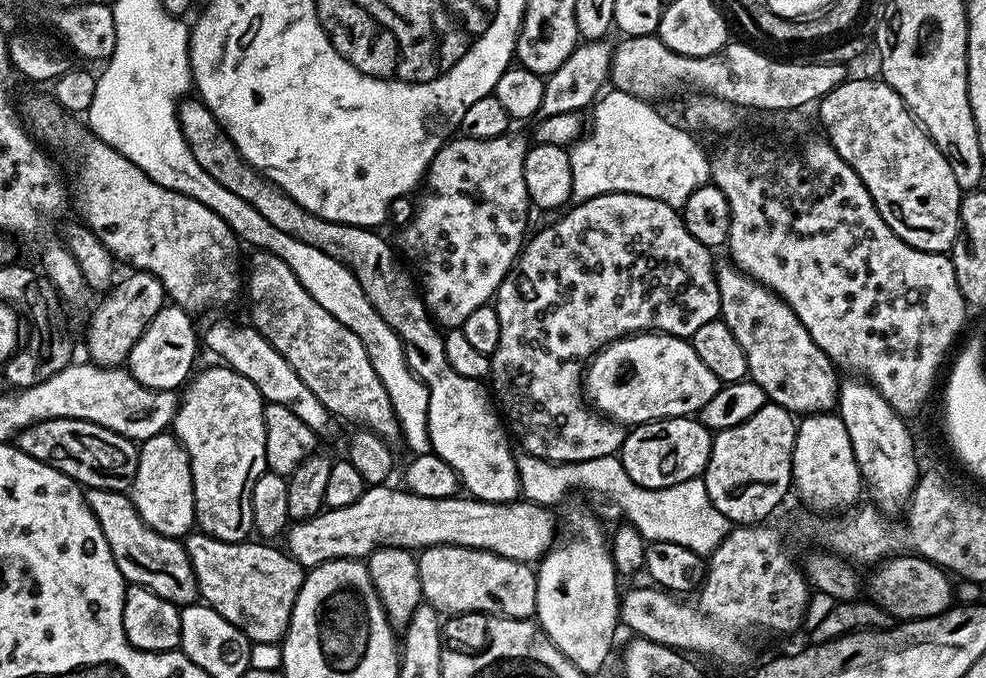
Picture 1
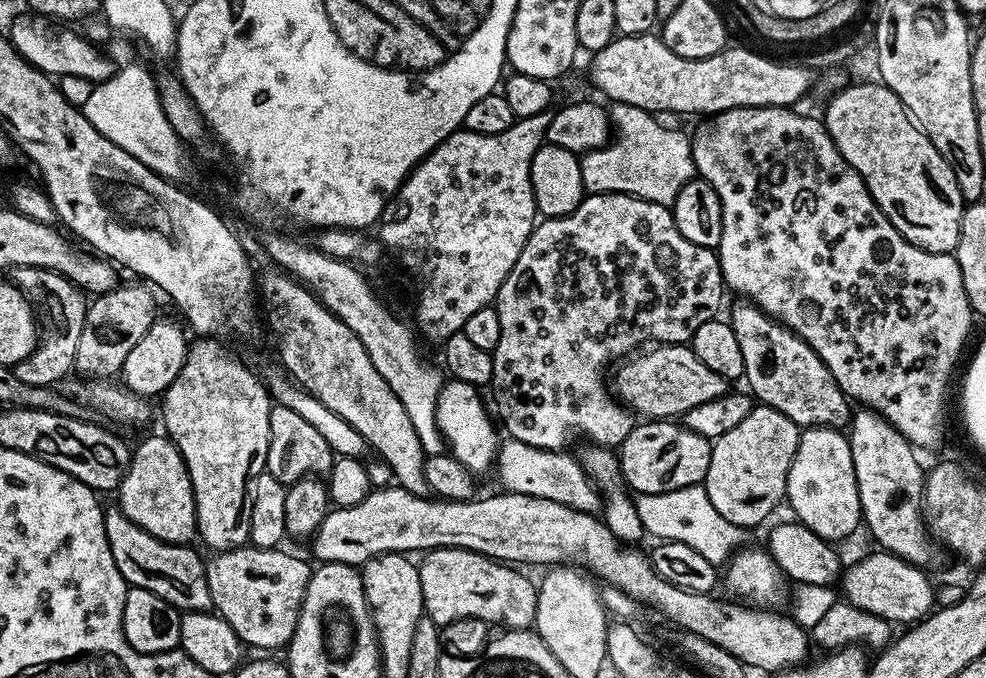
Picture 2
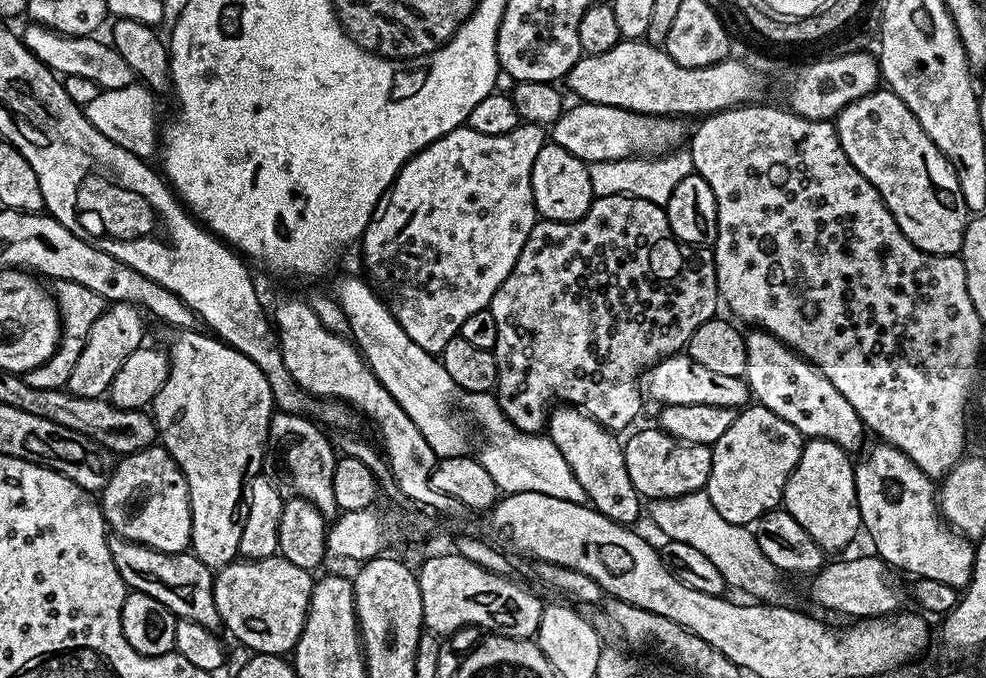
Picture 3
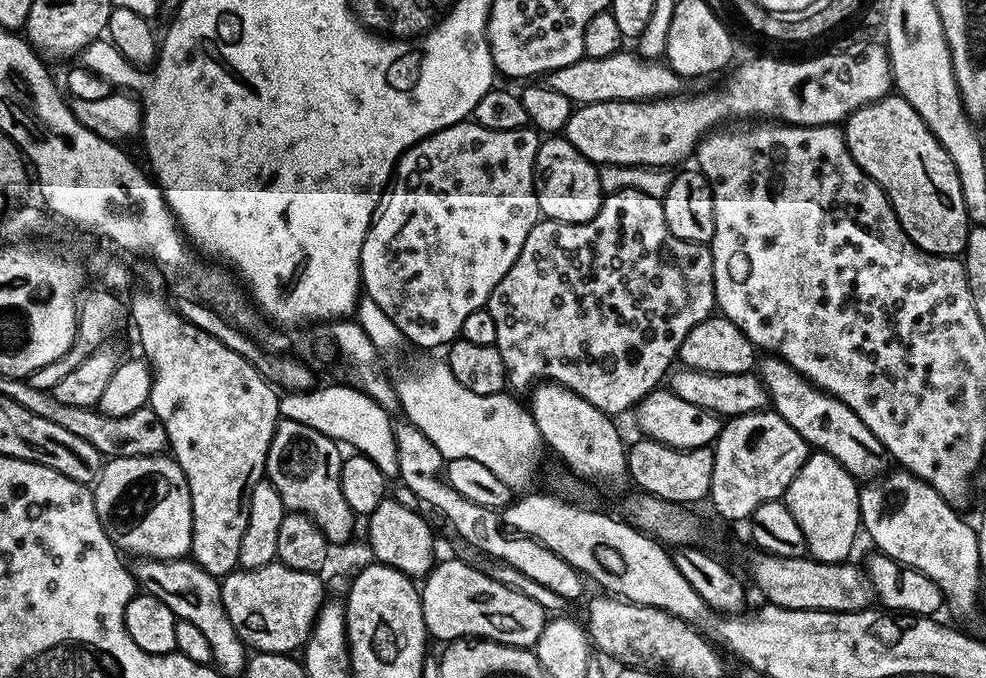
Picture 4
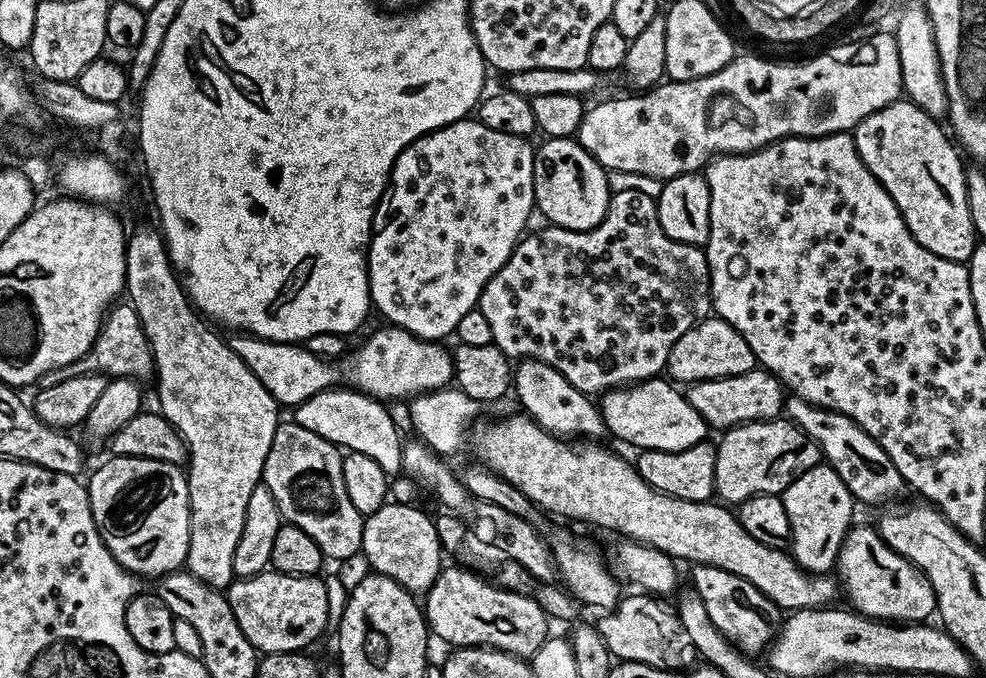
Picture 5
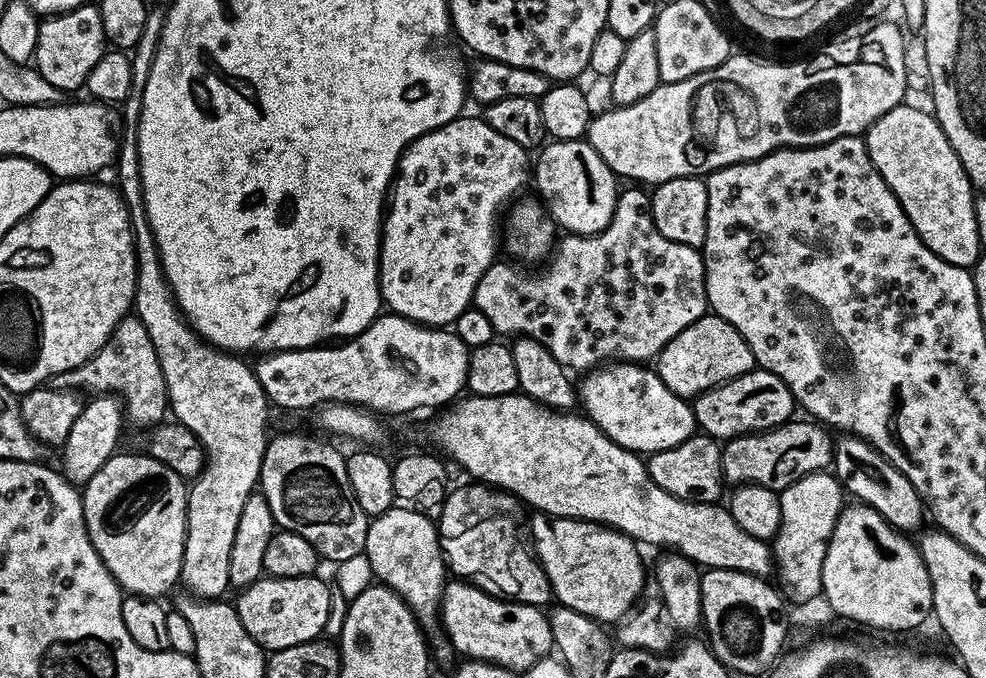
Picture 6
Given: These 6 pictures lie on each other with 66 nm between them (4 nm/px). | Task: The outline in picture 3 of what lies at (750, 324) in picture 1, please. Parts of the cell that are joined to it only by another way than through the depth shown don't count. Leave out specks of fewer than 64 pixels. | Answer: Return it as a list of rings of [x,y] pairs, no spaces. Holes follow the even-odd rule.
[[[751,329],[745,335],[744,345],[747,356],[747,370],[744,377],[757,403],[766,406],[767,409],[773,410],[774,414],[785,419],[800,432],[801,436],[807,439],[825,439],[836,443],[849,454],[856,454],[864,442],[864,436],[866,437],[865,426],[850,402],[846,401],[846,398],[835,389],[834,384],[820,370],[792,348],[786,347],[769,332],[760,329]]]

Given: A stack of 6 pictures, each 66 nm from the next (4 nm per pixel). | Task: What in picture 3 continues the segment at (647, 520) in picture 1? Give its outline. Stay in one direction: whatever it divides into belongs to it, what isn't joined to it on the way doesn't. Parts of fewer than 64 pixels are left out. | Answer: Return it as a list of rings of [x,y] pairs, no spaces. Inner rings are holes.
[[[474,392],[467,400],[468,408],[472,411],[472,424],[480,431],[480,440],[484,443],[476,452],[477,460],[489,471],[501,493],[550,494],[550,498],[566,498],[566,502],[585,503],[581,483],[549,435],[523,432],[515,428],[506,414],[502,414],[500,404],[492,392]],[[707,491],[691,492],[685,496],[675,496],[672,500],[651,501],[652,520],[661,532],[661,537],[686,542],[694,546],[701,554],[706,554],[714,566],[722,574],[725,585],[745,588],[749,597],[760,602],[776,602],[782,597],[781,590],[776,586],[778,570],[762,554],[751,527],[726,522],[718,510],[714,510],[714,502],[710,502]]]

